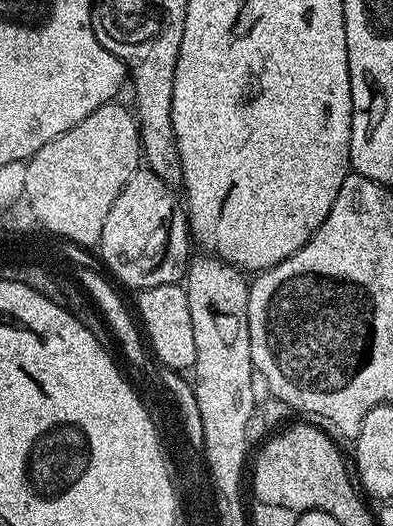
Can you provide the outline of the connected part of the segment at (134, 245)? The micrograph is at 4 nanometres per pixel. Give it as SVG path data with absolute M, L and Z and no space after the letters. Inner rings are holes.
M140 168L121 188L121 196L113 200L113 208L105 216L105 228L101 228L97 253L111 269L110 277L116 283L124 282L138 292L161 284L182 283L191 246L187 212L176 187L165 184L151 170Z

